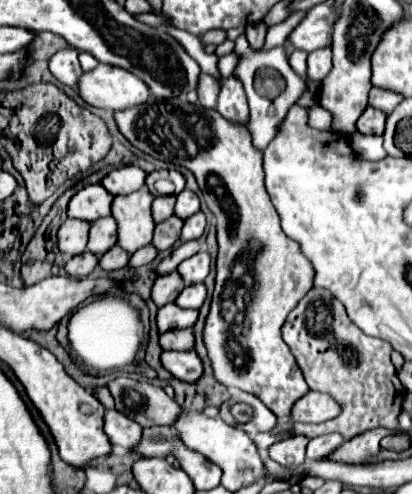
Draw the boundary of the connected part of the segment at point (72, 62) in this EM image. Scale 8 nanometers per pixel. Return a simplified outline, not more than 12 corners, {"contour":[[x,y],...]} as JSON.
{"contour":[[60,50],[50,58],[50,72],[78,90],[82,68],[78,50]]}

